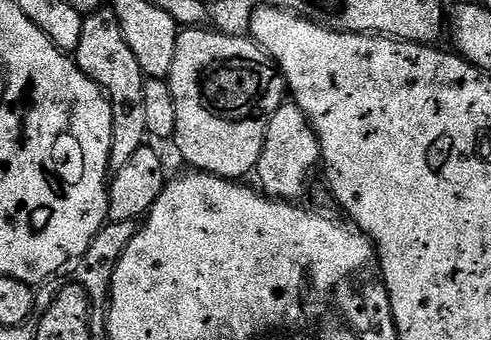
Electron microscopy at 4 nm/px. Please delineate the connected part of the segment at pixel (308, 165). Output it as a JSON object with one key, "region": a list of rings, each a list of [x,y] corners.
{"region":[[[289,100],[269,117],[261,155],[255,171],[256,185],[274,200],[301,200],[309,186],[313,169],[320,167],[321,145],[307,116]]]}

